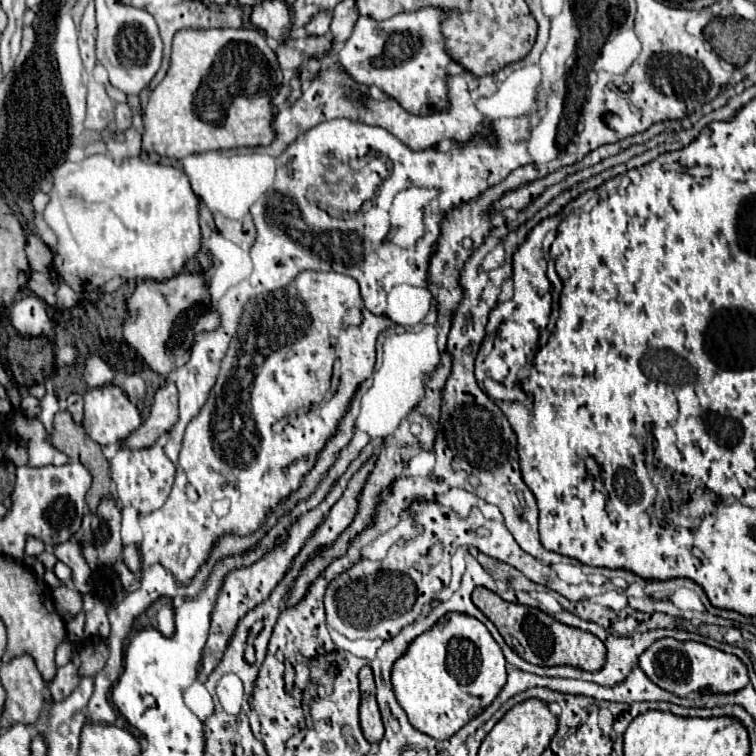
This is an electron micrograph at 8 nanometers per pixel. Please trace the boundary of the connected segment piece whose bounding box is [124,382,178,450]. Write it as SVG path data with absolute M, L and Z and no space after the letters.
M168 382L156 392L146 422L124 440L124 446L132 450L152 446L162 434L170 432L170 426L174 426L174 422L178 422L178 388L174 382Z

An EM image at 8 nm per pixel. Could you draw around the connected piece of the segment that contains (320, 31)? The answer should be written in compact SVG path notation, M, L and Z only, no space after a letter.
M320 12L316 14L308 24L306 24L306 32L310 36L326 36L330 32L330 20L332 16L326 14L326 12Z

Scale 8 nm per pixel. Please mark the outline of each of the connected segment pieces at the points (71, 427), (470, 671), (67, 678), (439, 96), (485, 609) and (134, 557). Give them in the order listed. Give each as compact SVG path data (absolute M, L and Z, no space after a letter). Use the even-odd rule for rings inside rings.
M58 412L54 418L54 432L50 434L50 442L64 452L70 460L82 462L92 474L92 488L88 490L86 504L90 512L98 508L102 498L110 498L110 466L102 454L102 446L92 442L86 434L84 424L74 422L70 412Z
M450 614L440 618L432 630L418 636L408 646L406 654L392 668L394 694L404 712L408 714L410 724L416 730L436 740L448 740L464 724L476 718L486 706L494 702L494 698L498 698L504 684L506 684L506 660L500 646L496 644L496 640L482 622L464 614Z
M68 662L66 666L58 668L56 678L48 684L50 702L62 702L62 698L66 698L66 694L74 692L74 686L78 686L78 682L80 682L80 674L78 674L76 662Z
M422 8L416 12L400 12L384 22L376 22L370 16L360 16L352 36L346 40L338 58L342 68L360 84L376 86L382 94L394 98L404 110L412 114L436 114L438 110L446 110L450 106L446 82L448 82L448 64L452 58L446 52L446 38L442 34L442 22L446 20L448 10L442 8ZM410 32L420 38L420 50L410 58L394 58L386 54L386 42L392 34Z
M486 588L472 592L476 608L498 628L506 644L526 662L536 666L574 666L586 672L598 672L606 662L606 646L590 632L564 626L538 608L528 608L512 602L504 602L500 596Z
M136 544L124 546L122 556L124 556L124 564L126 564L132 572L138 572L138 570L140 570L140 558L138 558L138 548L136 548Z

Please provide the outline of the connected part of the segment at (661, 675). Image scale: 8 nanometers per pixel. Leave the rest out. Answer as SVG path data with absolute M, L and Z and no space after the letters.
M672 638L656 640L640 656L642 672L660 688L686 698L692 692L710 692L710 694L734 694L750 684L746 666L732 654L720 652L712 646L700 642L678 642Z

